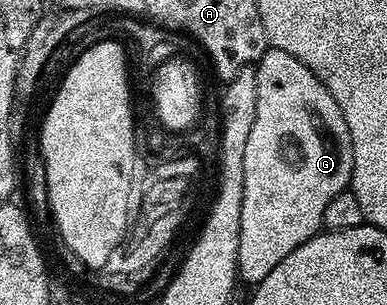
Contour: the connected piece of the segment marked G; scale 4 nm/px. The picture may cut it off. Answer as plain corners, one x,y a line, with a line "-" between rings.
268,49
254,66
258,96
254,104
254,124
246,136
246,156
242,160
244,195
238,232
236,272
241,283
255,284
266,280
274,267
282,264
298,244
321,233
326,204
344,190
352,180
352,141
350,128
342,120
342,108
334,104
334,96
290,52

